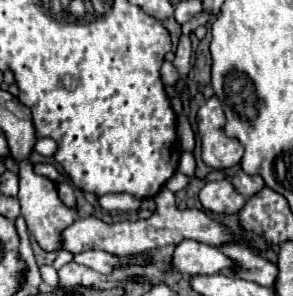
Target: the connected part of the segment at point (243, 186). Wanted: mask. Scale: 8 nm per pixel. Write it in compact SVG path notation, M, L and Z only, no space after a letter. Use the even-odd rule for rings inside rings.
M238 170L238 172L234 174L232 184L234 184L236 190L238 190L242 196L246 196L246 198L254 196L256 192L260 192L260 190L264 188L264 180L262 180L262 176L250 176L250 174L242 172L242 170Z

